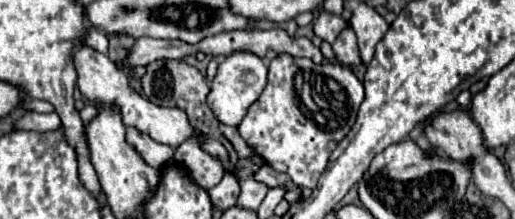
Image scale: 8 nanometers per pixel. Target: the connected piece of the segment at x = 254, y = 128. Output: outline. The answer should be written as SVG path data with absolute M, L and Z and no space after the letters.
M280 54L268 66L268 84L260 98L248 108L244 120L238 126L240 136L246 144L260 156L268 166L278 172L290 176L290 180L300 188L314 188L320 174L326 168L326 162L338 142L350 132L356 122L358 106L364 100L364 86L354 76L354 72L338 62L324 62L314 64L312 60L296 60L288 54Z

